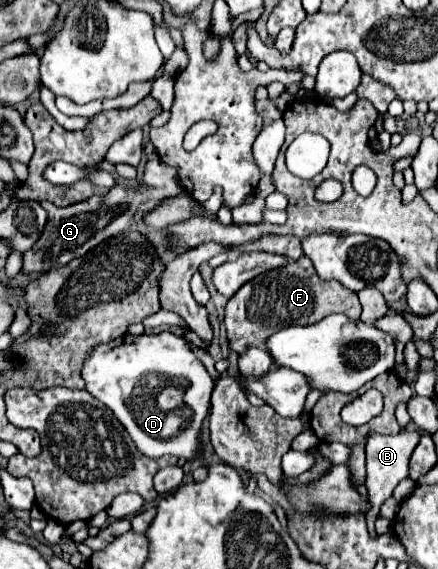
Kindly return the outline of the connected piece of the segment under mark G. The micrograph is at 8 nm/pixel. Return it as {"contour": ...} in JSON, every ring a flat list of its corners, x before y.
{"contour":[[159,159,147,161,141,185,145,187,143,191,137,191,133,187,125,187,125,185,115,185,105,195,97,195,97,197,91,197,91,199,81,201,77,205,69,205,69,207,57,207,49,201,43,201,41,205,47,211,49,219,47,219,43,237,39,237,39,241,27,253,23,253,21,271,29,275,29,273,47,273,49,269,63,267,69,261,83,257,89,249,97,247,101,241,115,239,115,237,127,233,145,213,153,211,165,199,187,193,179,185,179,175,175,173,175,169,167,167]]}

